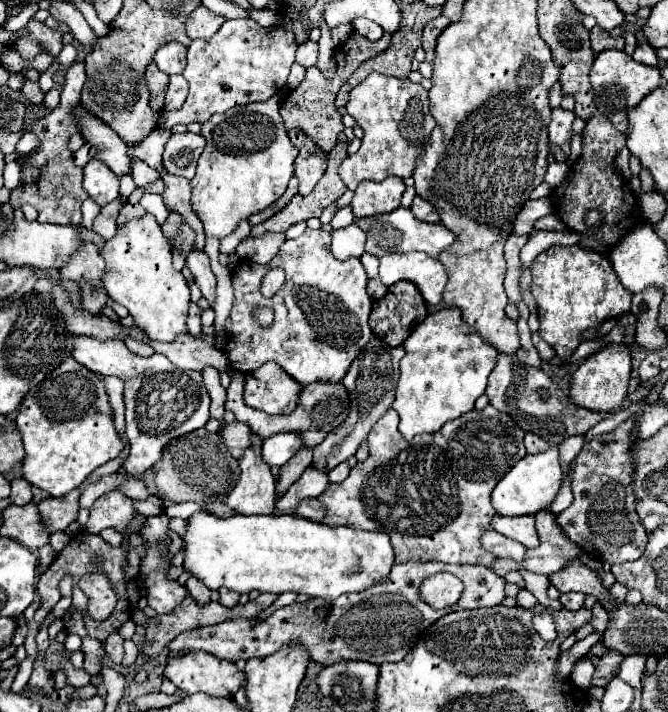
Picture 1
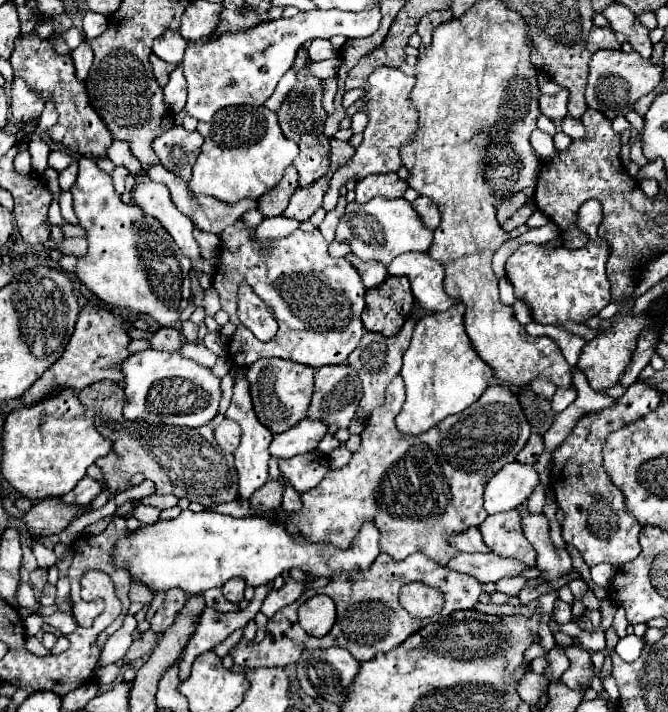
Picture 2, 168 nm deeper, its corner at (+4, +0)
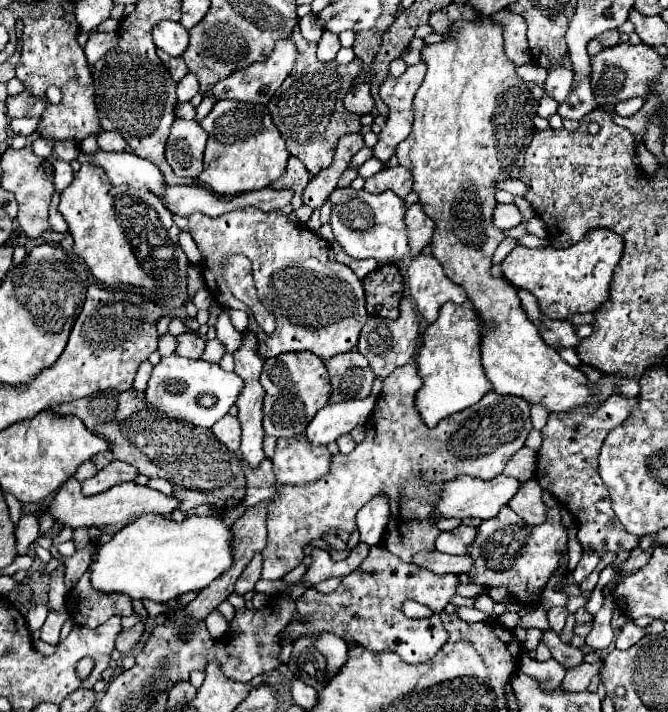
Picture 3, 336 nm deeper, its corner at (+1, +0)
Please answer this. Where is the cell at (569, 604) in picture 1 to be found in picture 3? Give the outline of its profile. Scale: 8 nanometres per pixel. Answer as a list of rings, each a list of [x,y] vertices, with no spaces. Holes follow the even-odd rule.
[[[552,608],[552,610],[548,612],[548,624],[550,624],[550,628],[552,628],[554,632],[560,632],[560,630],[564,628],[566,616],[568,616],[568,612],[566,612],[564,608]]]

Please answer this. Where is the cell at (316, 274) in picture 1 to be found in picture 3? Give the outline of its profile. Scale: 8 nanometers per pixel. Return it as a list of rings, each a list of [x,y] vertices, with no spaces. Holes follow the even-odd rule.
[[[248,206],[244,210],[234,210],[228,214],[222,214],[220,218],[208,218],[206,214],[190,214],[188,216],[188,232],[192,234],[194,242],[198,244],[198,250],[202,254],[202,272],[204,272],[204,282],[208,290],[216,296],[214,300],[224,306],[224,308],[236,308],[244,310],[244,304],[232,296],[228,290],[224,278],[222,278],[222,258],[224,254],[244,254],[252,262],[252,276],[256,282],[258,298],[264,306],[268,306],[268,312],[276,318],[276,330],[272,334],[266,334],[256,320],[250,316],[248,330],[258,336],[258,352],[264,358],[278,356],[284,352],[300,352],[300,350],[310,350],[318,354],[320,358],[328,360],[336,354],[348,352],[356,346],[360,330],[368,318],[366,314],[366,298],[364,298],[364,288],[362,280],[346,266],[338,262],[328,260],[328,242],[310,232],[304,226],[290,224],[288,216],[280,210],[272,212],[262,212],[256,210],[254,206]]]

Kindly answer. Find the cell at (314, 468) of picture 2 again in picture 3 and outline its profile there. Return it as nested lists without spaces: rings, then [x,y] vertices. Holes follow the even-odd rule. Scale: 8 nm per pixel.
[[[304,434],[280,438],[272,456],[276,480],[280,484],[316,482],[330,468],[330,452],[326,446],[312,446]]]

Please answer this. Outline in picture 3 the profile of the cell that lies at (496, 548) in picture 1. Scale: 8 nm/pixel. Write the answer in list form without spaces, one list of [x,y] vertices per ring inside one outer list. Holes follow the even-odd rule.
[[[462,524],[450,532],[440,532],[434,542],[434,548],[444,554],[466,554],[474,536],[476,536],[476,528]]]

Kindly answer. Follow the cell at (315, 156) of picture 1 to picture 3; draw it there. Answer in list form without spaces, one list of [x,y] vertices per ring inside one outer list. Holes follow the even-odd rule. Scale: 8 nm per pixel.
[[[294,28],[292,40],[298,50],[296,64],[288,74],[286,82],[280,86],[280,90],[276,90],[276,94],[270,98],[268,110],[276,128],[286,140],[288,152],[300,158],[306,170],[314,176],[322,168],[328,168],[332,164],[332,156],[340,136],[348,132],[360,132],[362,128],[360,114],[346,110],[342,100],[348,94],[348,90],[354,88],[354,84],[362,82],[364,64],[356,58],[350,64],[336,64],[334,60],[320,62],[316,54],[312,54],[312,44],[302,38],[298,28]]]

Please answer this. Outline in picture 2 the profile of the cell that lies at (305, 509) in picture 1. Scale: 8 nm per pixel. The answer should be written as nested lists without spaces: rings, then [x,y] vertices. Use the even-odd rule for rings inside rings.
[[[285,484],[285,492],[283,492],[283,502],[281,502],[281,506],[287,510],[287,512],[299,512],[301,510],[301,496],[291,488],[291,486],[287,486]]]

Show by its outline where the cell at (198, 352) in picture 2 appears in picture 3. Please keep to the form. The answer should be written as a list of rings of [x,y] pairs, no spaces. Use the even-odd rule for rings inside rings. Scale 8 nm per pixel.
[[[216,338],[216,340],[208,340],[206,342],[206,352],[204,352],[204,358],[206,362],[220,362],[220,358],[224,356],[224,344]]]

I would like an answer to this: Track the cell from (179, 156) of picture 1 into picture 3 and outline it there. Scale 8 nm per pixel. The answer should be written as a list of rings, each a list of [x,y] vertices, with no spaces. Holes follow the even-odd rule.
[[[174,120],[166,144],[166,160],[176,176],[198,178],[206,140],[208,134],[196,120]]]

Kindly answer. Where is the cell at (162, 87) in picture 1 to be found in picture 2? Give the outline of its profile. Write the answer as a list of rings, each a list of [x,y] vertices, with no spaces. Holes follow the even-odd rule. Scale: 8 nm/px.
[[[153,54],[149,60],[151,60],[151,66],[153,66],[153,74],[155,74],[159,86],[163,88],[163,86],[167,84],[167,80],[169,80],[169,74],[175,70],[175,66],[173,66],[173,64],[167,64],[167,62],[163,62],[163,60],[159,60],[155,54]]]

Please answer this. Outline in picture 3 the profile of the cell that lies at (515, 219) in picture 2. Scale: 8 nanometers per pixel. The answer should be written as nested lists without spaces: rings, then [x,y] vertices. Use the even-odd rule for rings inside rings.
[[[498,204],[492,216],[492,224],[498,226],[498,230],[510,230],[514,226],[518,226],[522,220],[520,210],[516,208],[516,204]]]

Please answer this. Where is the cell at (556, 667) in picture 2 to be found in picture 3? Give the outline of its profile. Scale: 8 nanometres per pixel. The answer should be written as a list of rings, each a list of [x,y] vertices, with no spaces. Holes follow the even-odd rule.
[[[526,652],[520,654],[520,670],[524,670],[530,676],[538,676],[542,680],[542,684],[548,684],[548,688],[556,688],[562,682],[562,676],[566,674],[566,668],[556,662],[554,658],[546,660],[546,662],[538,662],[532,660]]]

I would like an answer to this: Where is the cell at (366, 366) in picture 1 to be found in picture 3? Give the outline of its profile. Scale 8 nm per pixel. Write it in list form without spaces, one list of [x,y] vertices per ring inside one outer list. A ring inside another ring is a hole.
[[[402,298],[400,300],[400,316],[396,320],[368,316],[368,320],[360,332],[358,350],[368,358],[374,374],[380,378],[386,378],[394,368],[398,368],[410,360],[410,356],[414,354],[416,336],[418,336],[418,316],[416,316],[410,300]]]

